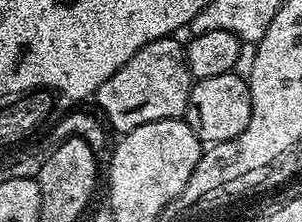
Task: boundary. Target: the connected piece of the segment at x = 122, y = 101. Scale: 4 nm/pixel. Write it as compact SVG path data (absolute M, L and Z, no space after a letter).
M165 36L140 46L140 50L136 50L136 54L132 54L132 58L128 58L112 78L108 78L108 82L98 87L96 101L118 134L125 134L148 122L185 117L191 83L183 41Z

